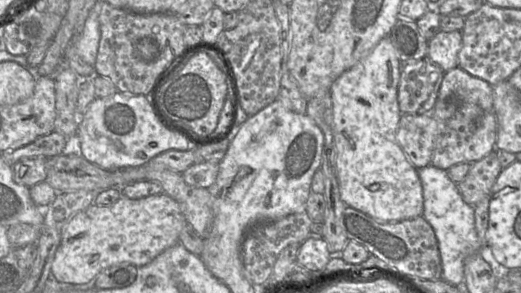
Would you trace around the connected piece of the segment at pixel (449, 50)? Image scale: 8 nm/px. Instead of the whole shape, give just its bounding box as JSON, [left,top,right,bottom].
[427,30,461,72]

